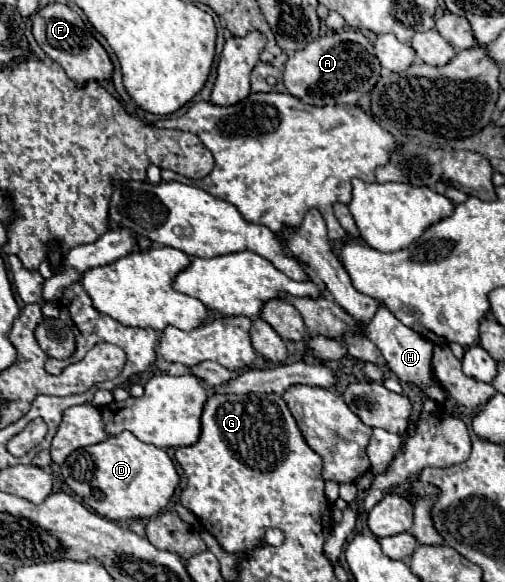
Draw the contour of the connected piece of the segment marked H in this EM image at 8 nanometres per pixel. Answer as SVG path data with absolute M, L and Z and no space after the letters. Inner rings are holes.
M378 302L378 310L376 310L374 318L368 322L366 334L380 348L380 352L384 354L384 358L388 362L388 368L402 382L412 382L412 384L420 386L424 390L424 394L428 394L438 404L444 404L448 400L448 394L442 390L442 386L432 376L432 348L434 346L428 340L424 340L418 332L414 332L412 328L404 326L384 304Z

